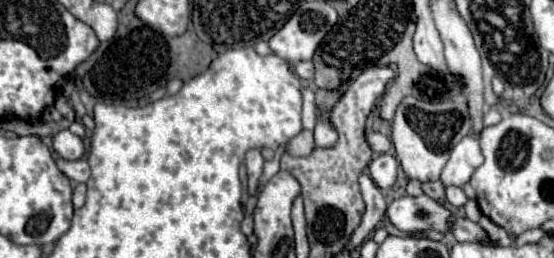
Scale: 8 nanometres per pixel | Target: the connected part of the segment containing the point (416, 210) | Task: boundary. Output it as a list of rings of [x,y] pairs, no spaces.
[[[403,196],[393,200],[387,210],[387,220],[401,232],[413,230],[437,230],[447,234],[449,232],[449,216],[451,210],[429,196]]]

